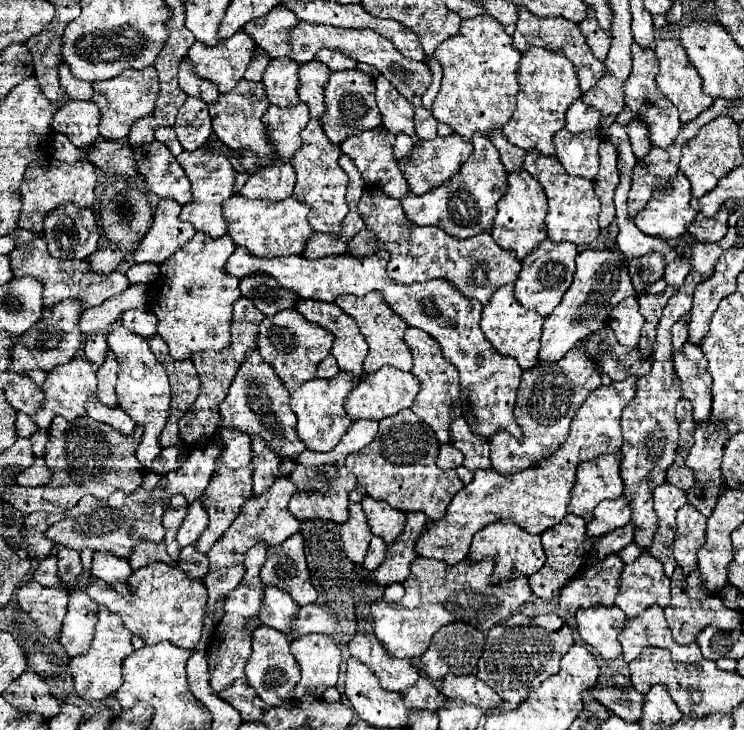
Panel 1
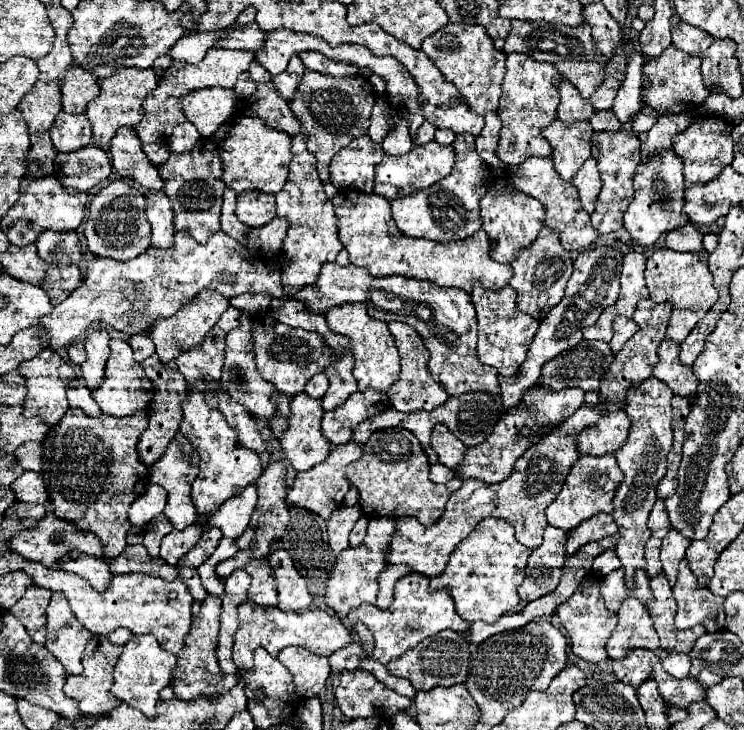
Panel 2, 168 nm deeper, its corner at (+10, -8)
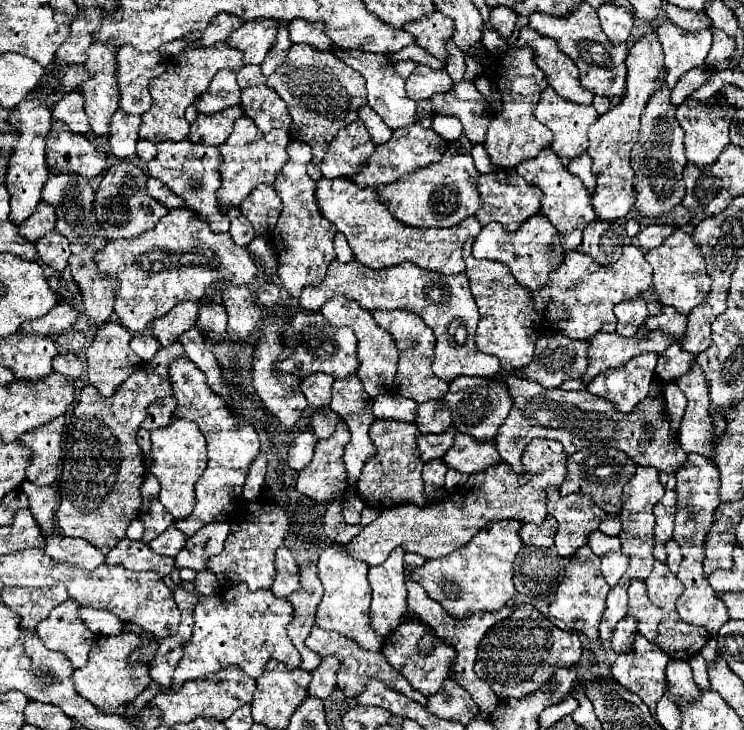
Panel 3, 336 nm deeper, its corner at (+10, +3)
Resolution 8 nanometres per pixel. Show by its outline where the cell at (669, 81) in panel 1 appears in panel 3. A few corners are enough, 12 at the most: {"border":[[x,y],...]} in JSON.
{"border":[[672,21],[656,27],[670,89],[702,65],[710,29],[684,31]]}

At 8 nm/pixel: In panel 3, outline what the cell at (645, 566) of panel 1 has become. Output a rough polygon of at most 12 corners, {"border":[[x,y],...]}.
{"border":[[610,551],[602,557],[602,573],[610,587],[628,569],[624,553]]}

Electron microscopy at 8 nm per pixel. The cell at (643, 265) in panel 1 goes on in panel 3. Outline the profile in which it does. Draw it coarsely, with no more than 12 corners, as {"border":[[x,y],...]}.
{"border":[[634,245],[608,267],[564,255],[532,301],[546,331],[614,333],[614,305],[652,267]]}

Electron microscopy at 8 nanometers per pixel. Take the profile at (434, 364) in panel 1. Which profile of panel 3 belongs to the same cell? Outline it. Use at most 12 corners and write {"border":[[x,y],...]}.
{"border":[[372,311],[400,351],[392,391],[426,403],[448,383],[432,373],[432,329],[412,311]]}

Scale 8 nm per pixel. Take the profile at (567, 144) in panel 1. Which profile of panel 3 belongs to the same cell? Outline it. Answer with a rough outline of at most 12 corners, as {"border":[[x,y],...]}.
{"border":[[544,89],[534,115],[554,133],[550,149],[568,165],[588,149],[592,105]]}

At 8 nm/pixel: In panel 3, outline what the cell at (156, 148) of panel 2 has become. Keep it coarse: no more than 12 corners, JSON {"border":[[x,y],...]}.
{"border":[[138,139],[136,155],[144,161],[156,157],[156,143]]}

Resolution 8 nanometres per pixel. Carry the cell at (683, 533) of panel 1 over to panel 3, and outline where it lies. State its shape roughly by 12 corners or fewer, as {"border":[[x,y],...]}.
{"border":[[676,541],[666,545],[666,565],[672,573],[678,573],[682,551]]}

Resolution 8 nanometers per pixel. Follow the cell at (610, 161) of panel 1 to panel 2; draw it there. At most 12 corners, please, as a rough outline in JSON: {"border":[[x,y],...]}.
{"border":[[588,158],[572,184],[578,188],[582,206],[594,212],[600,192],[600,170]]}

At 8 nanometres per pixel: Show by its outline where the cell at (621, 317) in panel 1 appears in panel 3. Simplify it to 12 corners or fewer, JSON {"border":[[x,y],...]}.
{"border":[[642,297],[614,307],[616,333],[634,337],[648,317]]}

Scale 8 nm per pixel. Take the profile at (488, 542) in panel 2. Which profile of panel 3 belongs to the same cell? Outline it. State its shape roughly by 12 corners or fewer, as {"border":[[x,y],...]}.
{"border":[[514,519],[410,567],[452,619],[498,611],[516,593]]}

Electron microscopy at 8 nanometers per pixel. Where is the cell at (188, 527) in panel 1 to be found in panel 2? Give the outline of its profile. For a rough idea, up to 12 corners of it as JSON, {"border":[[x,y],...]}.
{"border":[[200,524],[172,530],[160,556],[176,566],[200,540]]}

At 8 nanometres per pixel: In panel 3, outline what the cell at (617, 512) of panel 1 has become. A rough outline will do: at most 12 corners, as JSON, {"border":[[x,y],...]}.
{"border":[[548,487],[548,515],[560,527],[558,555],[572,557],[606,513],[584,495]]}

